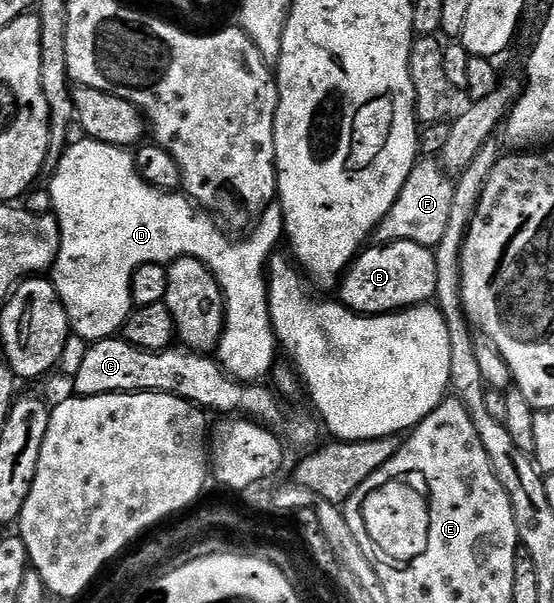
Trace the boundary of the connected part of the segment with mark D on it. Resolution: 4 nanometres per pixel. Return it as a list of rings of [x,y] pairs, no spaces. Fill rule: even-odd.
[[[91,139],[67,147],[61,157],[61,161],[58,163],[57,170],[54,171],[52,177],[47,182],[46,188],[52,196],[52,213],[60,228],[60,246],[58,247],[56,261],[52,264],[50,270],[50,280],[56,286],[56,294],[60,296],[60,301],[64,305],[64,310],[68,316],[68,324],[71,332],[75,336],[89,343],[101,341],[107,337],[117,336],[123,330],[126,319],[132,314],[134,308],[132,304],[132,292],[130,291],[130,283],[132,282],[134,271],[146,263],[158,263],[159,265],[167,266],[169,263],[179,259],[179,257],[189,257],[190,259],[198,259],[212,272],[224,296],[224,330],[220,336],[220,344],[214,350],[215,360],[219,361],[220,366],[228,372],[229,377],[245,383],[263,382],[265,380],[264,376],[268,372],[268,376],[273,372],[274,366],[277,364],[275,361],[276,349],[278,353],[278,342],[275,333],[272,332],[272,316],[270,315],[270,307],[268,306],[268,262],[273,254],[277,252],[276,244],[279,241],[281,244],[282,238],[284,237],[284,216],[282,215],[282,207],[279,203],[269,205],[251,232],[243,239],[237,239],[235,236],[225,232],[221,226],[217,225],[216,219],[212,214],[204,212],[199,205],[193,202],[191,197],[185,195],[183,192],[159,189],[150,183],[146,183],[142,179],[140,172],[136,170],[135,156],[127,148],[119,145],[111,145],[110,143],[102,143],[101,141],[93,141]]]

